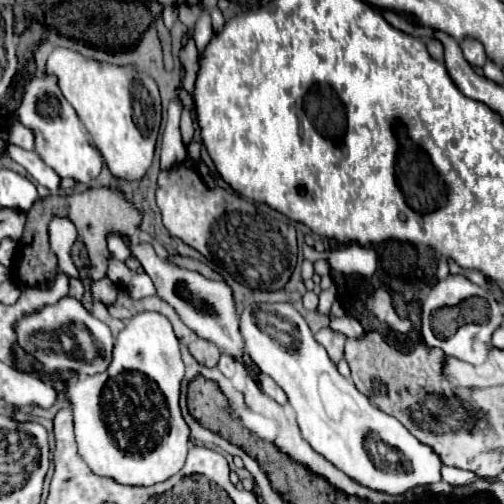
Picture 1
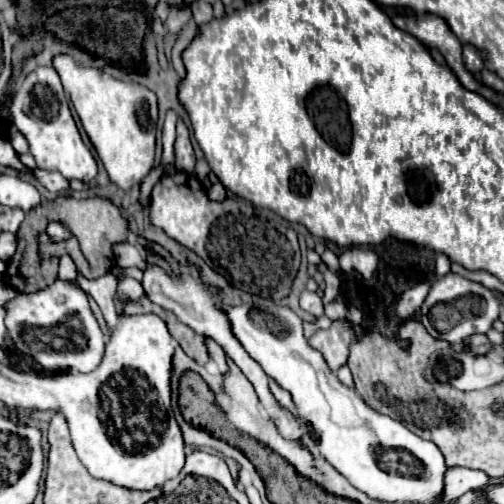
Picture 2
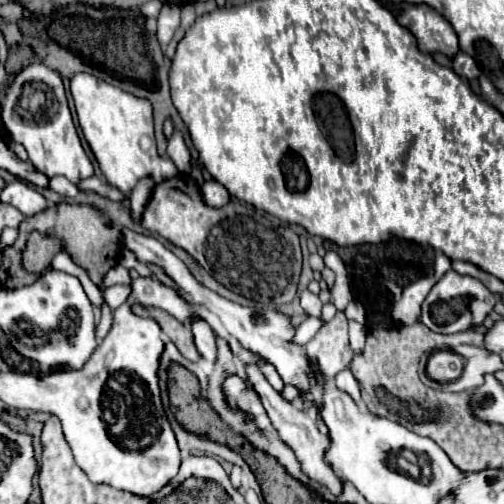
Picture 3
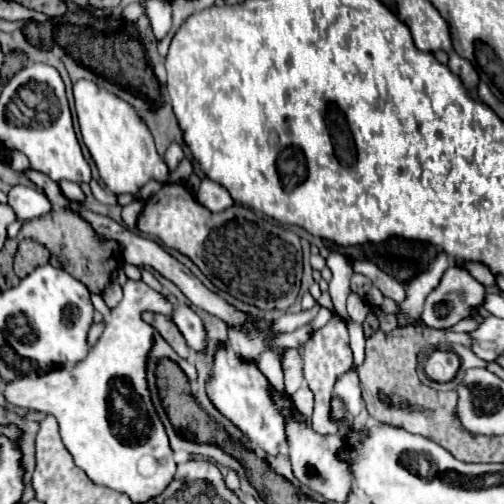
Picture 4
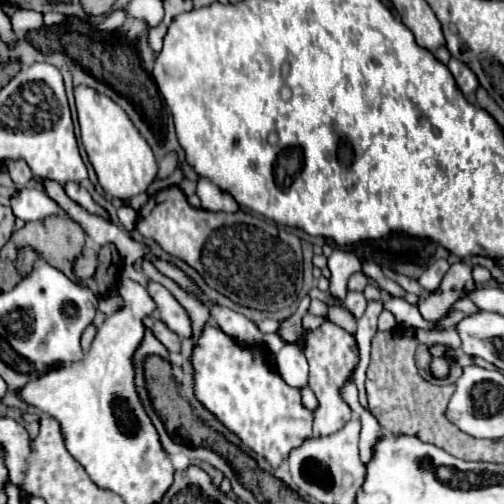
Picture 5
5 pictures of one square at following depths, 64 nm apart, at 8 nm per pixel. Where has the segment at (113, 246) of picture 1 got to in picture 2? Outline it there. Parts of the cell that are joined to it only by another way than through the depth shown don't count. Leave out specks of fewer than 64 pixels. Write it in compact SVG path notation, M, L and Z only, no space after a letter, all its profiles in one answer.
M120 242L120 244L116 244L116 248L112 248L112 252L116 256L116 264L120 264L120 266L138 266L140 270L146 270L146 262L144 262L146 258L136 246L132 246L128 242Z

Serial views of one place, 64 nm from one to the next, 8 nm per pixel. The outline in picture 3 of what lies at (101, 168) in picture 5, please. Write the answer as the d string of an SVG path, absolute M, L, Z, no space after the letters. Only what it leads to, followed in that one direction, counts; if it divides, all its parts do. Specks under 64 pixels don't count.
M78 72L70 78L70 92L76 104L80 128L104 172L106 180L120 192L130 192L144 176L152 176L156 182L170 178L168 158L158 158L154 140L154 114L152 102L140 100L122 88L116 88L96 76Z

